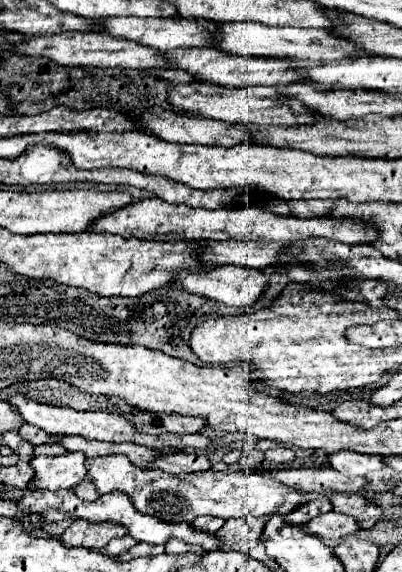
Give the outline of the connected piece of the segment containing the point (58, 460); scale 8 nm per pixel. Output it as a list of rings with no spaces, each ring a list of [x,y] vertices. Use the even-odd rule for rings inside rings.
[[[69,452],[65,456],[35,456],[31,468],[35,470],[29,490],[63,490],[75,488],[85,480],[85,454]]]

